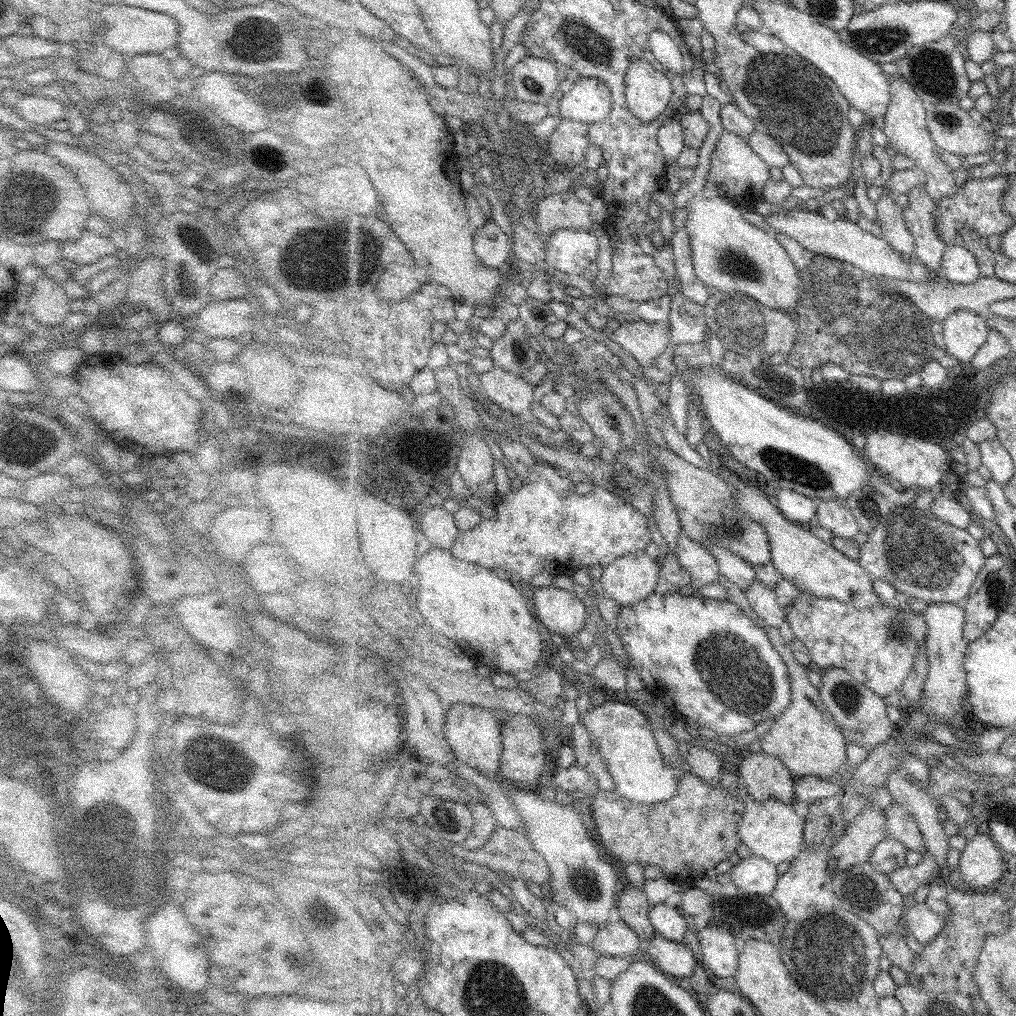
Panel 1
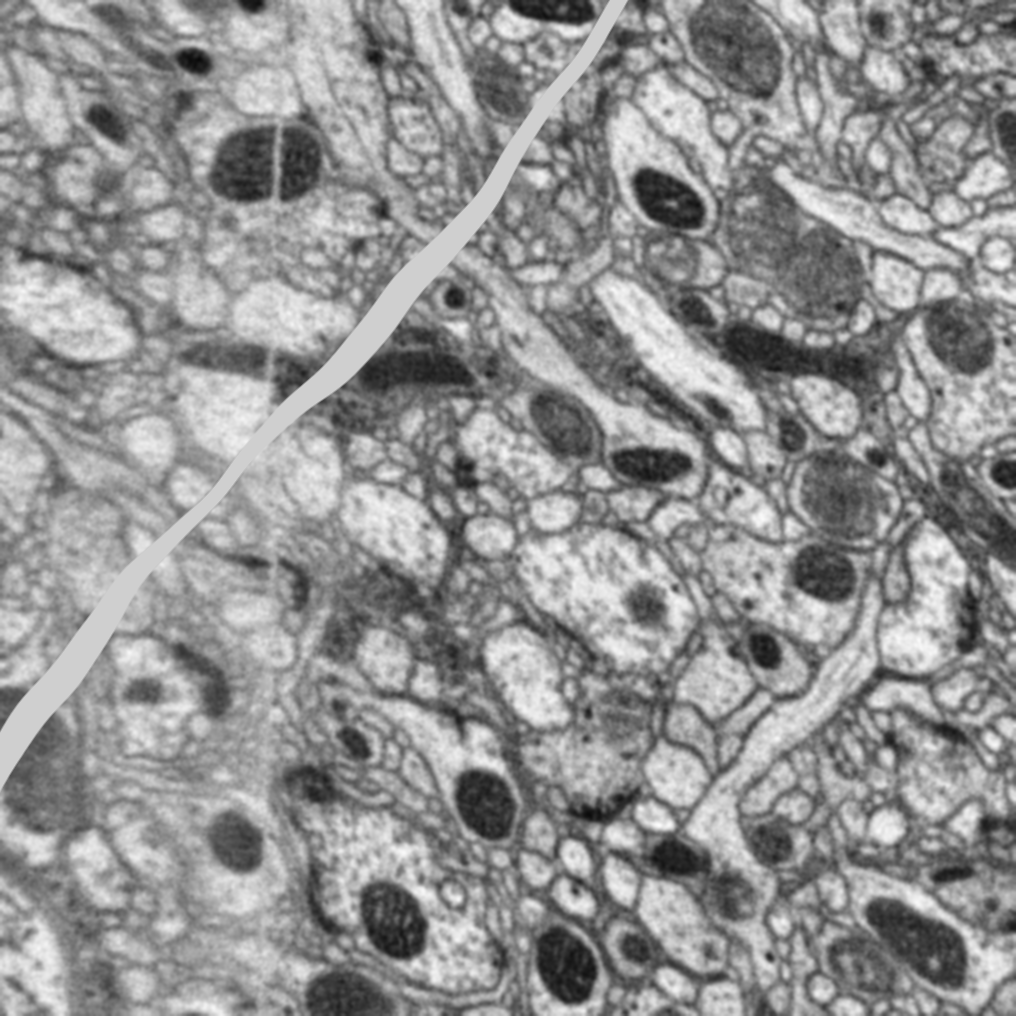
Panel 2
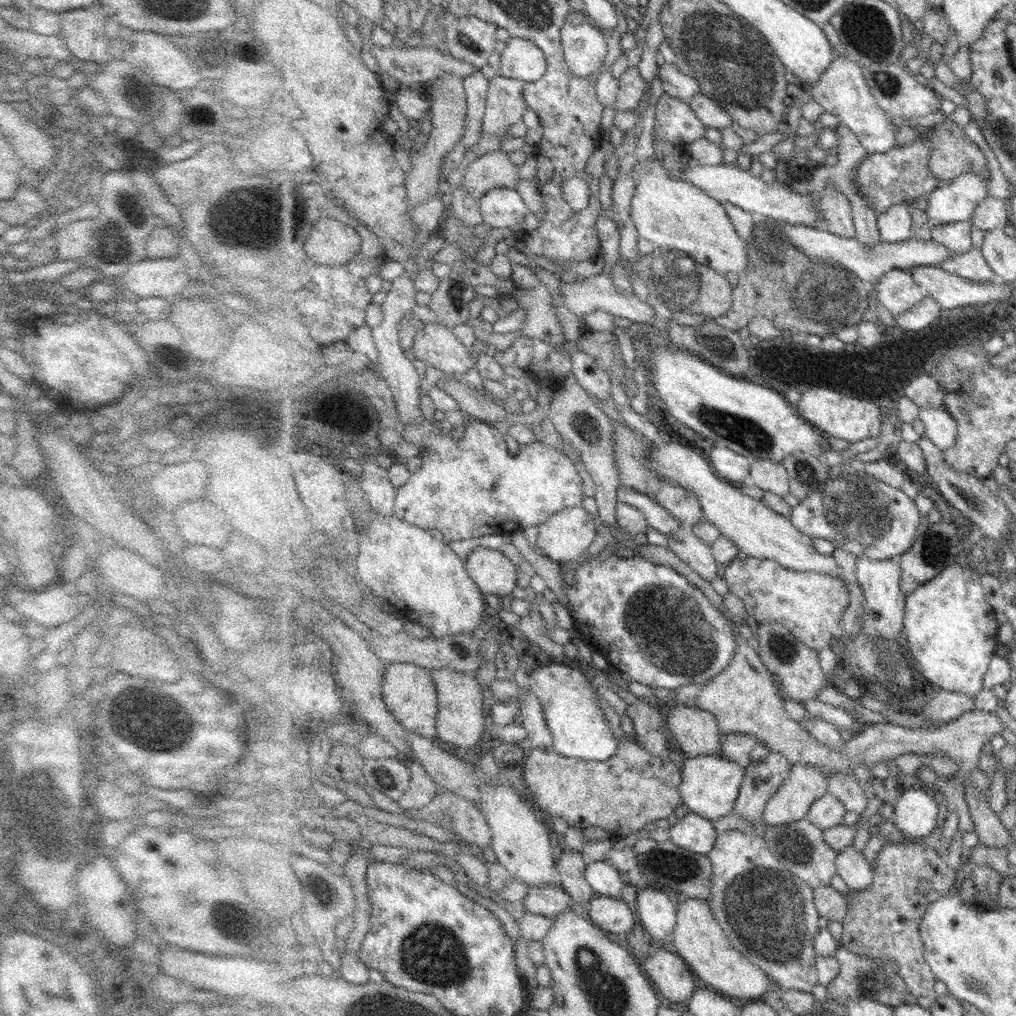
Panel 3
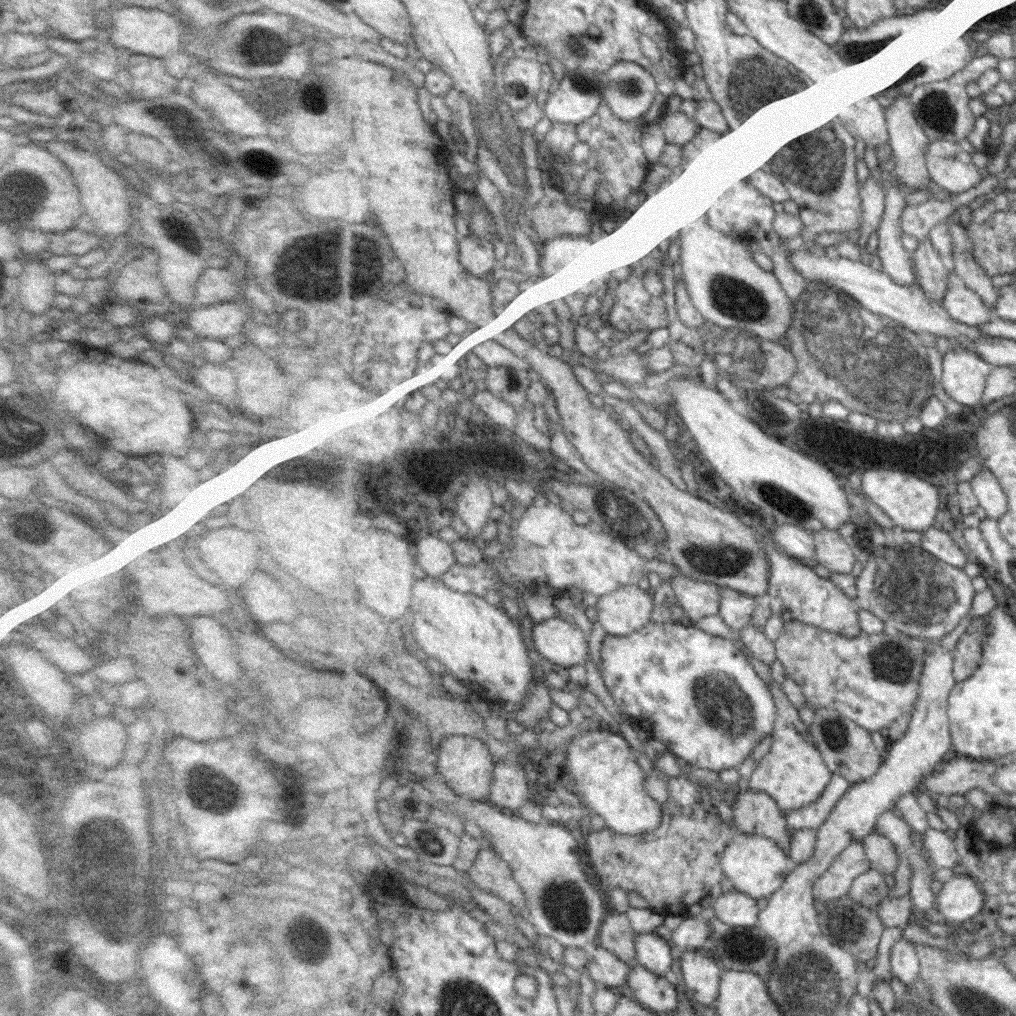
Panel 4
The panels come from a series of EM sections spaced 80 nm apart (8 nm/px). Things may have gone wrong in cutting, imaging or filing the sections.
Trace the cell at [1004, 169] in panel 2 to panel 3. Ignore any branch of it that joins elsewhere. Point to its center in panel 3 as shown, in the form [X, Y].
[953, 203]

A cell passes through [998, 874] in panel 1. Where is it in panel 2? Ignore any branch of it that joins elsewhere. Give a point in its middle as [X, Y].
[889, 824]

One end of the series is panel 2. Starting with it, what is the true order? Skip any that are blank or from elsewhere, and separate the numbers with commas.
2, 4, 1, 3

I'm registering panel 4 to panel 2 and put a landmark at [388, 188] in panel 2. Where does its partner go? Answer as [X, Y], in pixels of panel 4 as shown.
[456, 286]

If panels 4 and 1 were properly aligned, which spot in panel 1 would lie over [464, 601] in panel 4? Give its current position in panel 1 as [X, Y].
[466, 569]

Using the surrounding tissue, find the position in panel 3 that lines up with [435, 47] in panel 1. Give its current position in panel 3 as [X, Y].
[369, 5]

